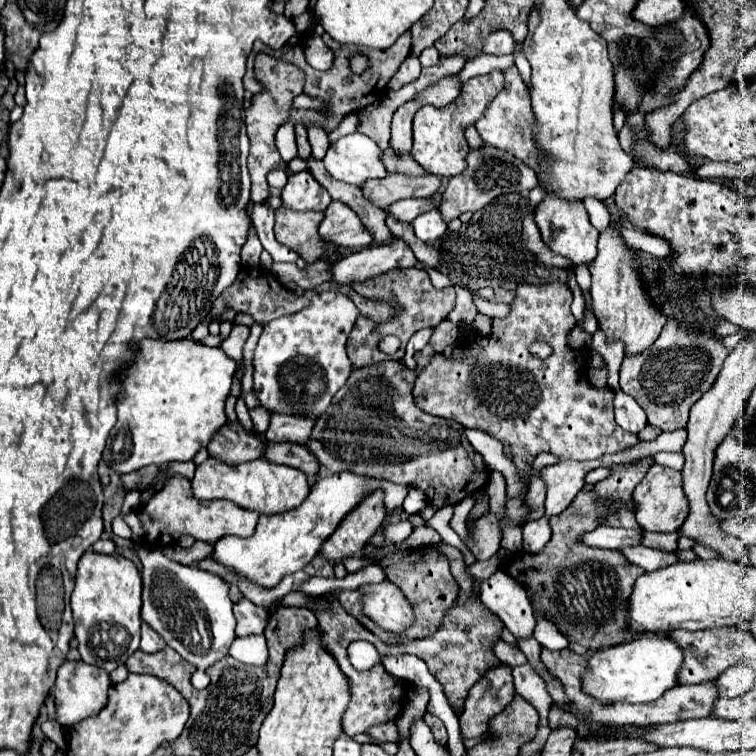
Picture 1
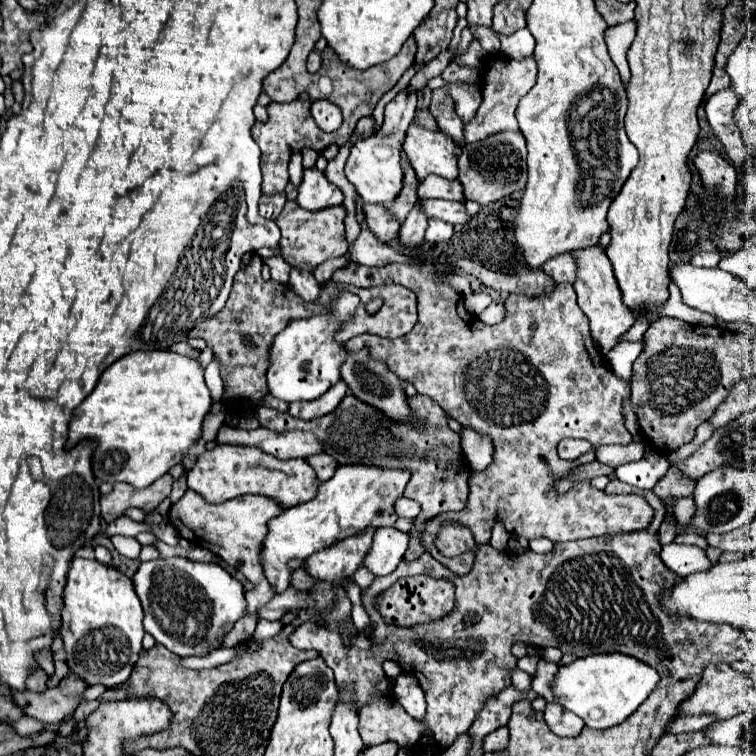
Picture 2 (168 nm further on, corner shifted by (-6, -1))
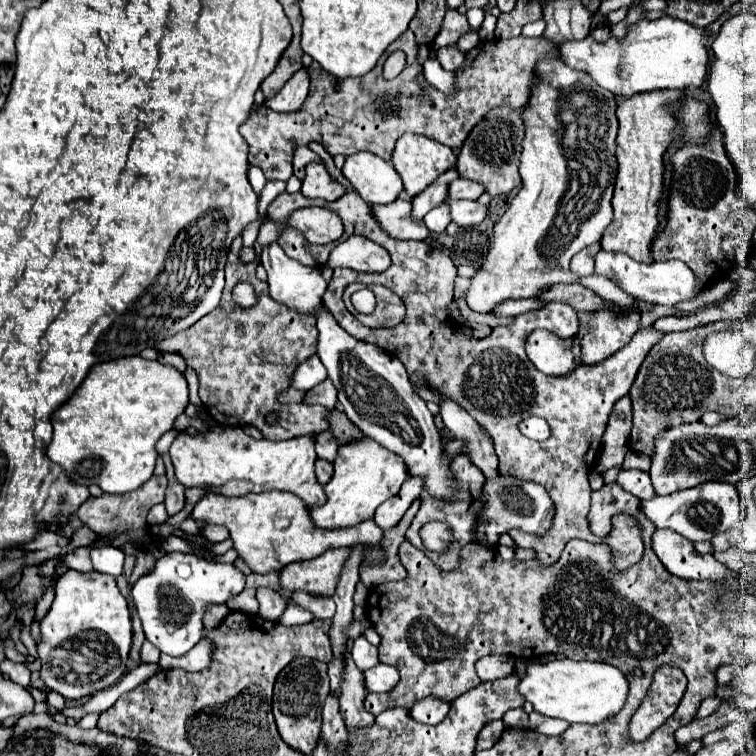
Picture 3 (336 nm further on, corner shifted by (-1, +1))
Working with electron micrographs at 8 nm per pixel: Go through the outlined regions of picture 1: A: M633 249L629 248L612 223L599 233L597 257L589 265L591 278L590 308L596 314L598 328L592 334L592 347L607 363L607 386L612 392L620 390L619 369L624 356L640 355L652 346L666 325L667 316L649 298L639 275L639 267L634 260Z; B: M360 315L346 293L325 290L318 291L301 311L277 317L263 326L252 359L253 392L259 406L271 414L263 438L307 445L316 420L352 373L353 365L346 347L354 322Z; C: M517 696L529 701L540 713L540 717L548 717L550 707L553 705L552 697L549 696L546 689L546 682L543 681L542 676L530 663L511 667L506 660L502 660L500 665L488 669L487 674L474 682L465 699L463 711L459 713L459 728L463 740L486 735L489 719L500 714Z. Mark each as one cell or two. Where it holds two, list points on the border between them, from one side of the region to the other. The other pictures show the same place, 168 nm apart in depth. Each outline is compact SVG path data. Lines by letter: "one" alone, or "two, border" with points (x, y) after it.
A: two, border (600, 329), (600, 333), (609, 344), (615, 341), (621, 344), (624, 355)
B: two, border (271, 415), (277, 413), (292, 414), (315, 421)
C: two, border (513, 667), (514, 690), (517, 695)

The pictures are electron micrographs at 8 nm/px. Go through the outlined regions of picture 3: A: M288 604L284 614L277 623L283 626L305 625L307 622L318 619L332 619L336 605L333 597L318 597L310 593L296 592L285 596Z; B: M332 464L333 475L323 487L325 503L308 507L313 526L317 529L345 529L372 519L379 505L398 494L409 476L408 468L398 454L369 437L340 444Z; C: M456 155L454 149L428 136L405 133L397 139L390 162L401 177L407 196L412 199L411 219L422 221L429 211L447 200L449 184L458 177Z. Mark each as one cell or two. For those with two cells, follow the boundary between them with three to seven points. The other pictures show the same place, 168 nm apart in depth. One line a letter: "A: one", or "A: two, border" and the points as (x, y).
A: two, border (288, 605), (294, 604), (307, 609), (314, 617)
B: one
C: two, border (454, 168), (446, 169), (412, 199)

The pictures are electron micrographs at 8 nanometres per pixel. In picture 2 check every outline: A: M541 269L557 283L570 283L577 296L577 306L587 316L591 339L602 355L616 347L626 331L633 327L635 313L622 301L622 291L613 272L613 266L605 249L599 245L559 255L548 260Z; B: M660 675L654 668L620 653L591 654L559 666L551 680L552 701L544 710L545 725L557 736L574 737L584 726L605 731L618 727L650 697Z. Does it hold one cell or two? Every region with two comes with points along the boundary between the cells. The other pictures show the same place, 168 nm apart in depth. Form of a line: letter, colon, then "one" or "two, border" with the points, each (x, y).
A: two, border (571, 254), (576, 259), (576, 279), (573, 285)
B: two, border (552, 699), (565, 709), (573, 712), (585, 725)

